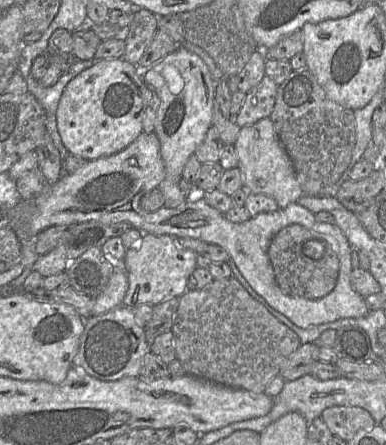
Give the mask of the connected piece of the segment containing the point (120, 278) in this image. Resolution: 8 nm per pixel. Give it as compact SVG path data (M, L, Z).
M124 261L114 262L114 272L103 289L96 296L91 316L104 314L118 306L123 305L124 297L128 290L128 274L125 268Z

